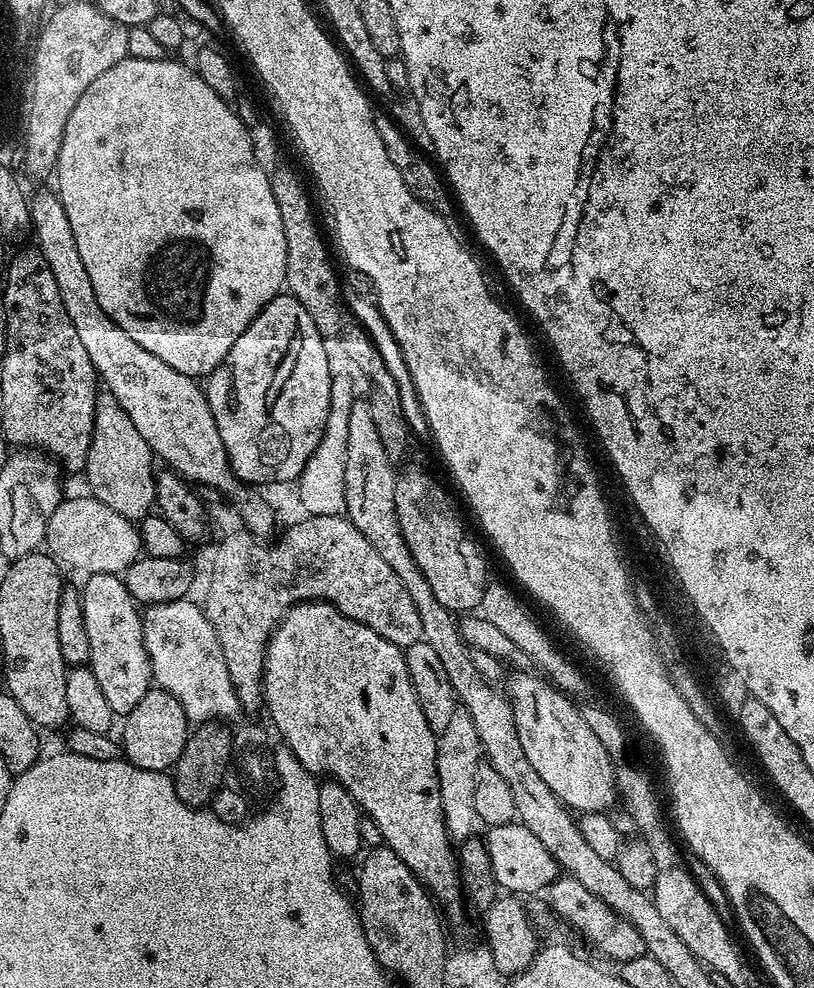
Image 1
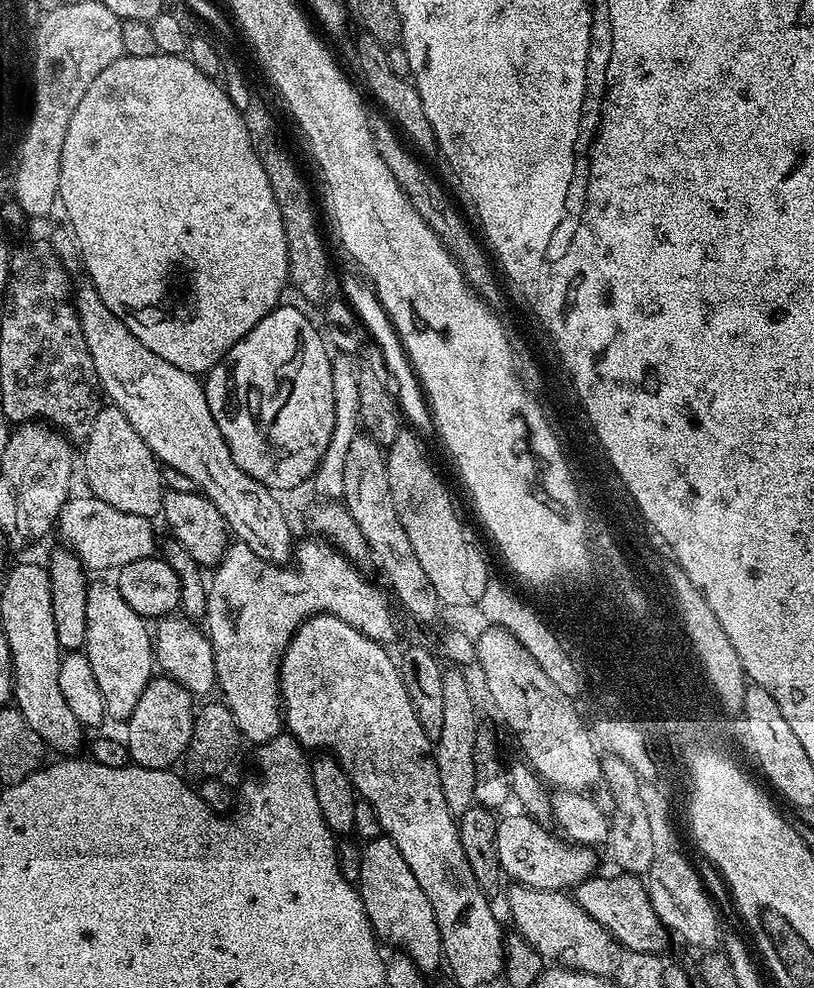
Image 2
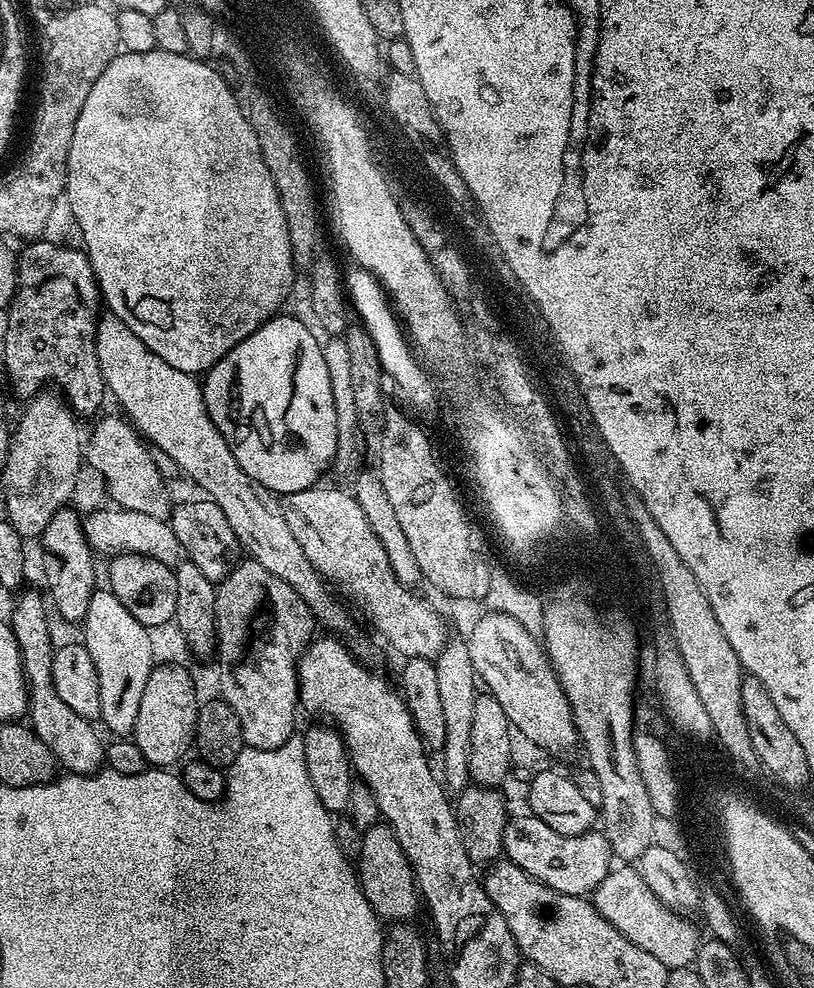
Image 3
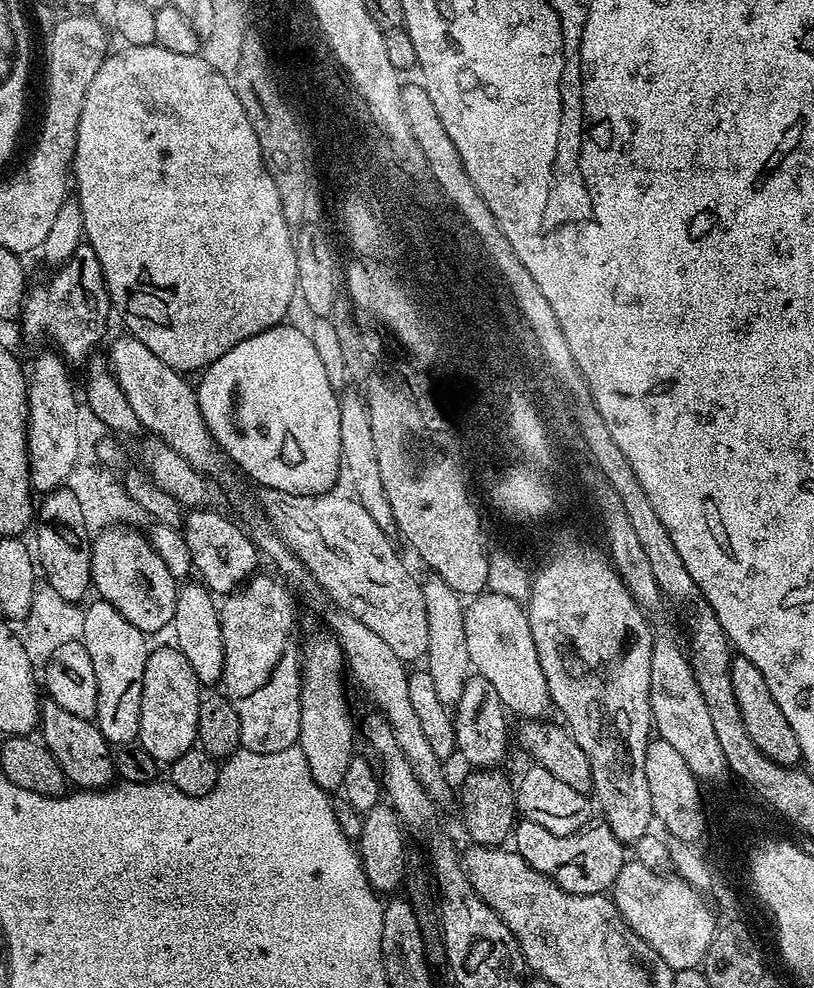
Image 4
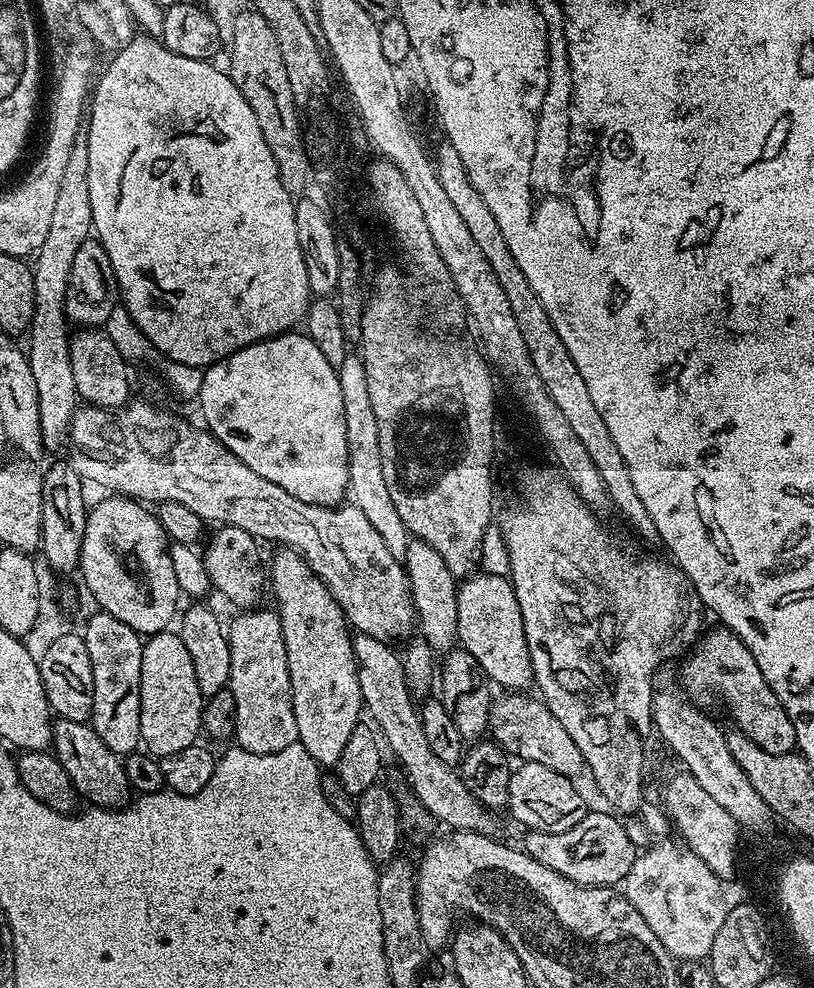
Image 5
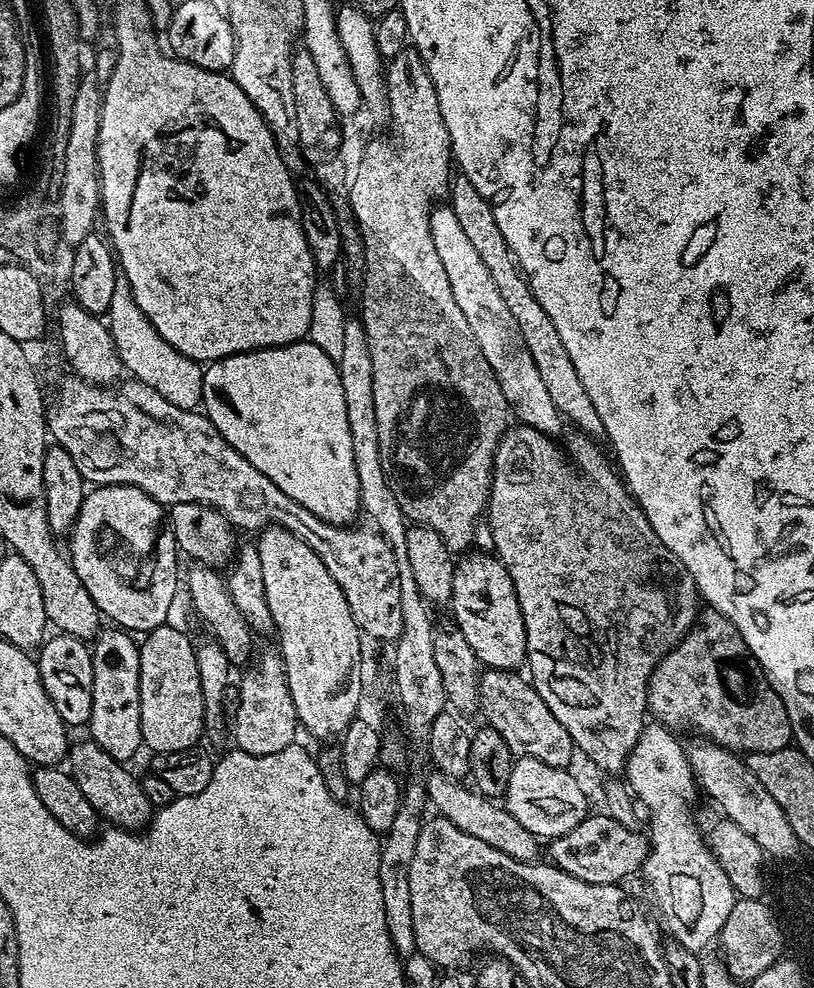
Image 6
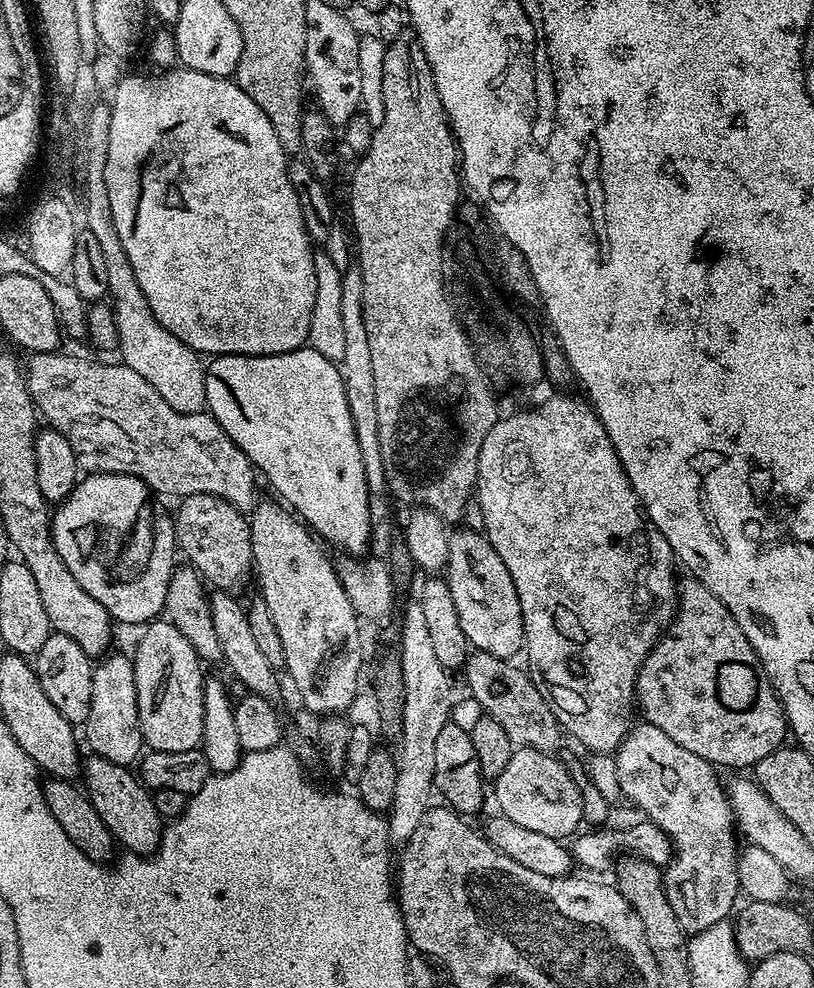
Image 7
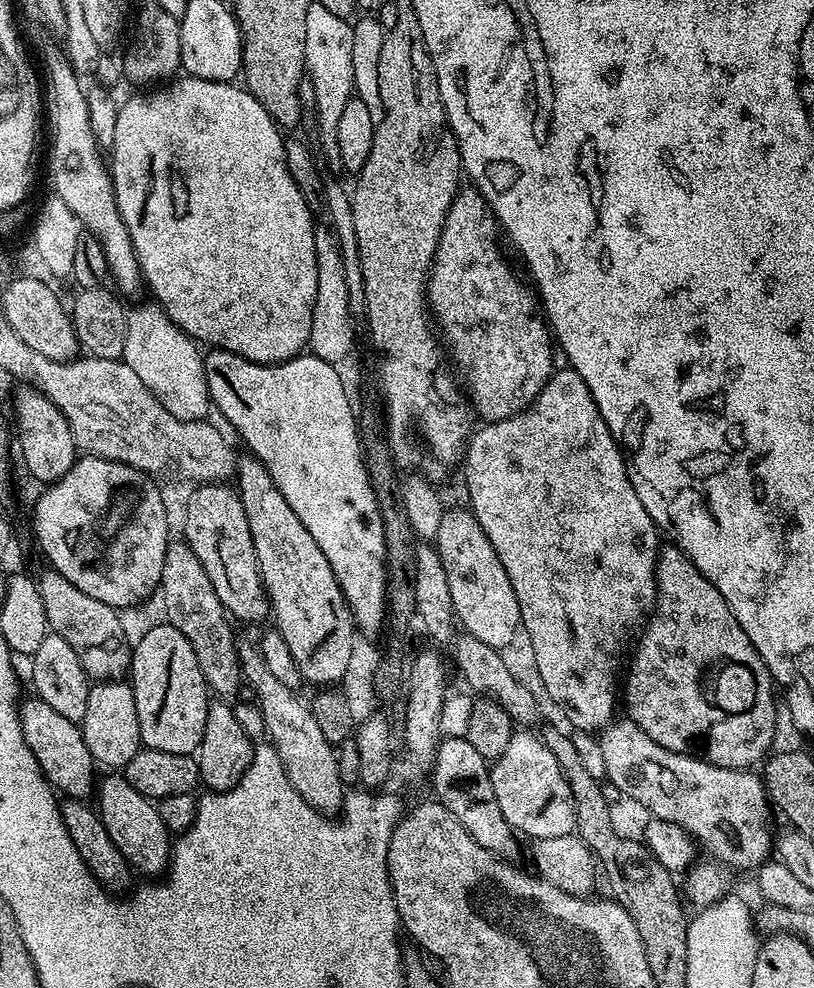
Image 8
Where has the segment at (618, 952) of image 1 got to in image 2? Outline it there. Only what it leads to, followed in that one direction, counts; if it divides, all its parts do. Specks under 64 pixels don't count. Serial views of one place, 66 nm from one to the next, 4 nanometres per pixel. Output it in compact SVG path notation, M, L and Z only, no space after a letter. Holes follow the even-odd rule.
M600 874L577 884L574 889L574 899L594 922L603 926L622 946L635 952L663 953L668 944L670 932L659 920L654 906L648 900L645 881L631 874L615 874L609 880L603 880Z

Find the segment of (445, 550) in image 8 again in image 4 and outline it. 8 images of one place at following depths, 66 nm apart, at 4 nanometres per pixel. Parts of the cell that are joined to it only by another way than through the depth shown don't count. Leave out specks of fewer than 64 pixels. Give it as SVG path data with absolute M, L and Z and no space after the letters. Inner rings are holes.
M489 591L475 597L464 609L466 626L466 650L470 654L473 669L494 690L509 713L517 712L520 718L539 721L547 717L553 707L546 674L538 662L538 650L534 650L534 634L530 634L530 622L525 605L514 598Z

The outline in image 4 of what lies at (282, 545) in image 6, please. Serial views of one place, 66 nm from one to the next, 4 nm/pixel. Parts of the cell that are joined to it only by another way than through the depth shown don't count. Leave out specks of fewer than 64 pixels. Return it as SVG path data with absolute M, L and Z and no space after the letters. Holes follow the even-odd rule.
M312 636L302 644L302 663L300 666L300 738L298 747L306 754L306 762L310 765L310 774L314 774L314 782L320 789L332 794L342 786L342 778L346 778L346 766L354 755L352 739L356 732L352 729L352 716L348 713L348 696L344 693L344 676L346 680L346 665L340 644L335 636Z

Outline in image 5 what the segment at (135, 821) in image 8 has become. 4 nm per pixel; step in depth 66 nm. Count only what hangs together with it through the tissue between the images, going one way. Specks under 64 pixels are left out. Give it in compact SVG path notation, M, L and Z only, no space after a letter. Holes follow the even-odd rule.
M57 719L52 726L50 748L58 762L62 762L62 770L70 774L70 782L74 782L74 790L81 801L88 800L84 802L97 808L118 808L129 803L130 785L123 759L98 738L91 723Z

